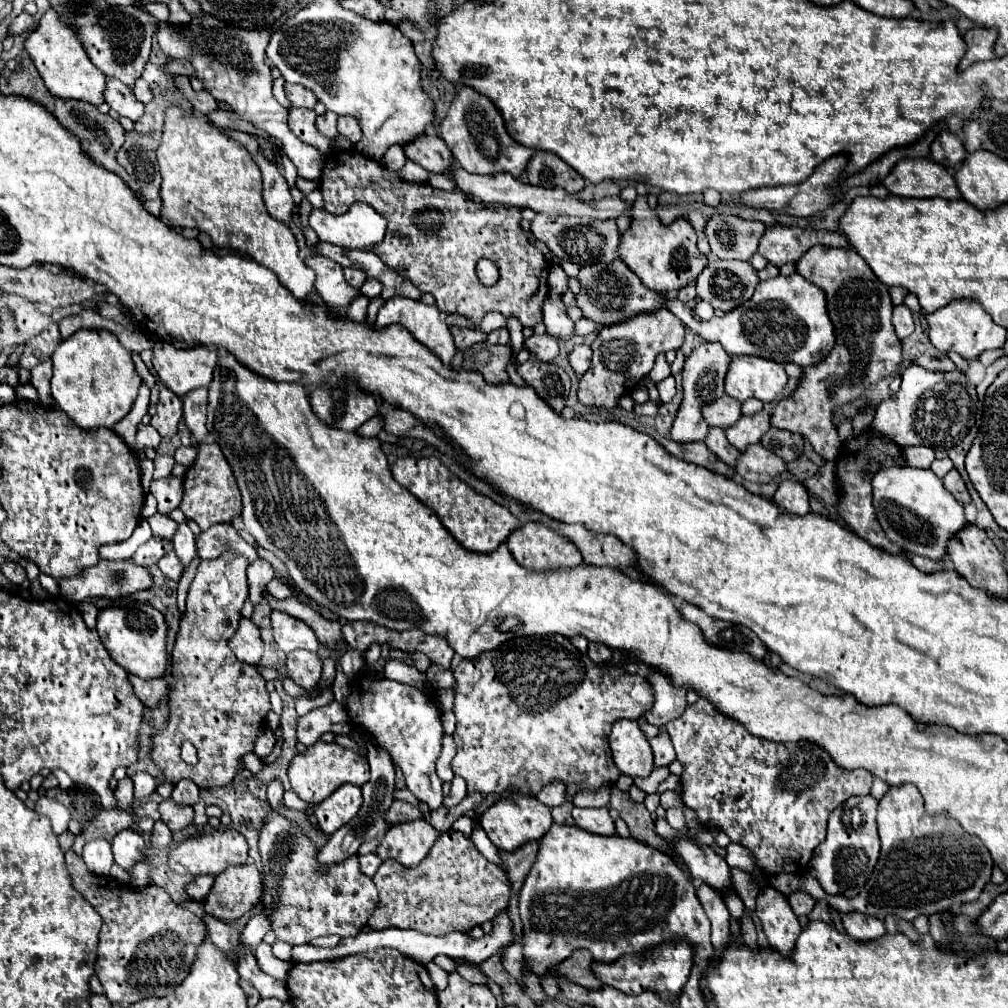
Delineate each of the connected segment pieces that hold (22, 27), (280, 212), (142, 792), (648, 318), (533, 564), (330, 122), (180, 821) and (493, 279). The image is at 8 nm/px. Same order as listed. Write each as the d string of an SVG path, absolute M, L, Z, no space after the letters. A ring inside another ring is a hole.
M21 13L13 19L13 23L9 25L7 29L7 35L21 35L21 33L29 33L31 29L37 29L37 21L33 15L27 15L27 13Z
M221 129L221 132L241 141L249 149L251 157L259 163L259 169L263 173L263 201L265 201L265 207L269 209L271 217L275 217L277 221L289 223L295 203L293 203L293 197L289 193L289 185L287 185L285 177L281 175L279 165L275 161L269 161L265 157L265 153L261 153L259 141L253 139L251 135L232 129Z
M138 772L133 775L132 782L134 785L134 797L137 800L146 799L157 788L153 777L145 772Z
M669 309L649 315L637 315L625 323L603 327L593 341L593 361L579 381L579 401L589 407L617 407L621 395L629 395L639 381L653 369L661 351L679 349L683 345L683 323Z
M529 521L515 529L507 545L515 561L531 571L567 569L583 563L579 549L571 541L537 521Z
M325 113L317 117L317 129L327 137L337 137L337 113Z
M173 799L161 801L159 811L161 811L161 819L167 823L167 827L169 827L171 831L185 829L185 827L193 821L193 807L191 807L191 805L175 803Z
M479 259L477 277L486 286L492 286L499 281L499 267L491 259Z

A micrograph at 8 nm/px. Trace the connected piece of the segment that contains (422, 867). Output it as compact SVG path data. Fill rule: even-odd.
M459 831L441 833L433 843L431 851L427 853L427 857L413 869L405 869L397 861L383 861L373 877L373 883L379 889L379 905L367 921L371 929L399 927L399 929L415 929L429 935L447 935L451 931L467 933L469 929L485 921L493 921L499 911L507 909L507 901L511 895L505 871L499 865L487 861L477 851L473 841L465 839L463 833Z

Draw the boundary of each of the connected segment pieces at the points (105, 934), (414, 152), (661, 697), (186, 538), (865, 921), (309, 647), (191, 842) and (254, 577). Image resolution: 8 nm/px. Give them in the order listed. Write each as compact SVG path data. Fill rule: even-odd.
M67 851L65 861L73 887L103 917L95 973L107 999L123 1007L147 997L171 999L173 989L187 977L195 951L205 937L203 919L177 905L163 887L149 885L133 889L129 885L119 885L107 875L91 873L75 851Z
M439 135L419 137L419 145L405 145L405 155L411 161L417 161L431 173L451 175L453 173L453 155L451 149Z
M649 669L647 681L651 683L655 691L655 705L649 713L645 713L645 719L657 727L667 725L669 721L677 719L687 707L687 699L685 699L687 691L673 687L665 675L655 673L651 669Z
M179 525L175 537L173 537L173 551L177 553L179 561L185 565L185 569L191 565L191 561L197 555L197 547L195 547L195 535L187 525Z
M849 913L843 915L843 925L847 929L847 935L857 941L875 941L885 935L885 923L877 917L865 917L861 913Z
M273 611L270 620L273 637L275 637L275 642L281 651L285 651L285 653L291 653L295 649L305 649L311 653L319 651L319 645L321 645L319 639L311 631L311 627L307 627L297 617Z
M235 829L187 837L173 849L169 849L169 867L181 875L219 875L229 865L245 865L245 861L247 861L247 841Z
M255 559L247 567L247 577L249 577L249 599L253 605L261 603L261 593L267 587L267 583L275 577L275 571L269 561L265 559Z

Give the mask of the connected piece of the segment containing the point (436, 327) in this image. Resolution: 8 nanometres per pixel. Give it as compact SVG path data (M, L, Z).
M391 297L379 309L377 325L385 327L391 323L401 323L413 333L413 337L419 343L437 353L439 359L445 361L445 365L451 363L455 343L447 323L441 321L437 305L425 305L421 301L413 301L407 297Z

